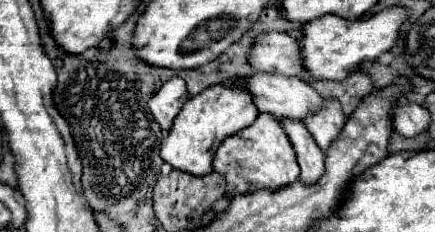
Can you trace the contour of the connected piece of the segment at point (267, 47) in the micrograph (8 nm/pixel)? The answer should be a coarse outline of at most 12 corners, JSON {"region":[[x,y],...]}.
{"region":[[287,33],[255,39],[249,63],[257,71],[311,79],[299,43]]}

